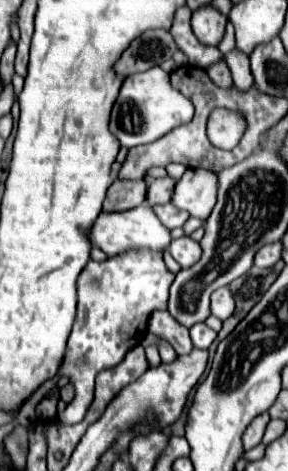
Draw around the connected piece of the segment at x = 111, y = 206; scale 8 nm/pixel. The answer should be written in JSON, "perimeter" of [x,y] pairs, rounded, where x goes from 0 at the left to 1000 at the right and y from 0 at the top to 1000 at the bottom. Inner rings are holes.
{"perimeter":[[[399,384],[372,401],[358,448],[406,452],[406,448],[441,448],[476,435],[497,435],[503,406],[510,406],[503,384]]]}

